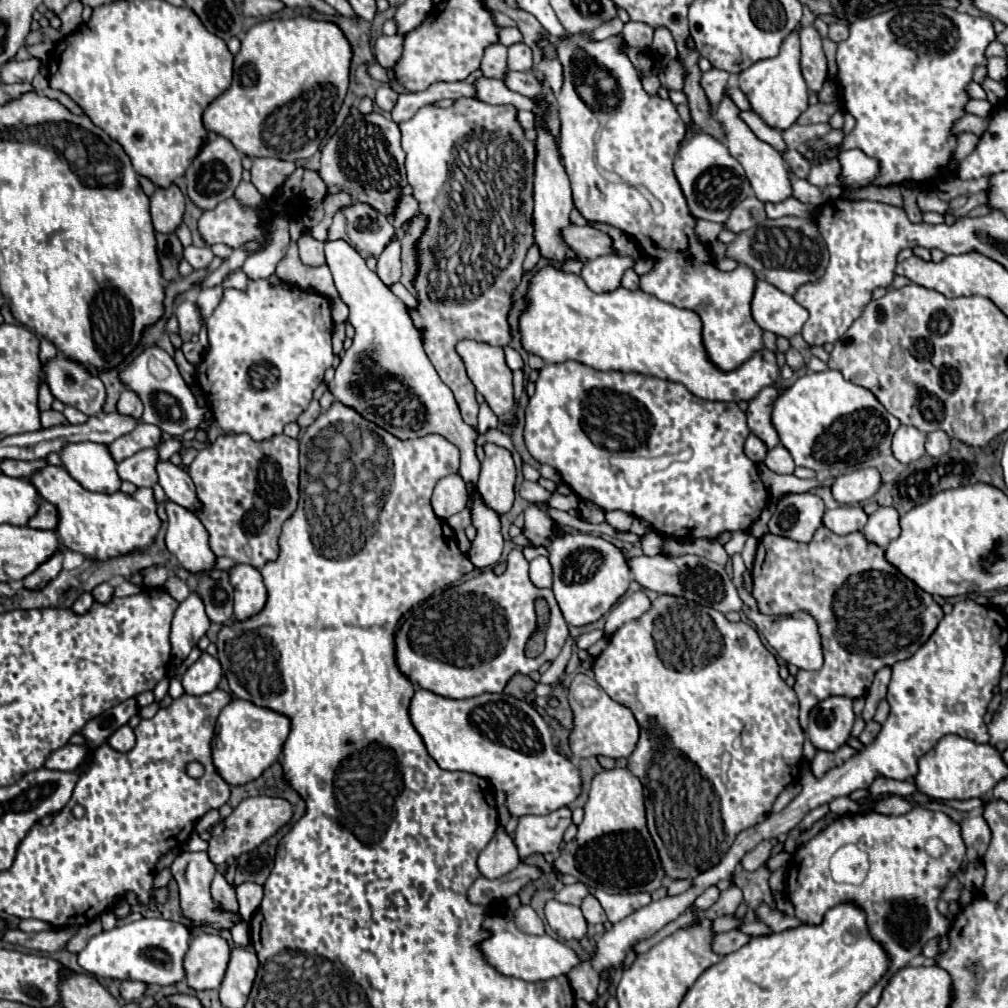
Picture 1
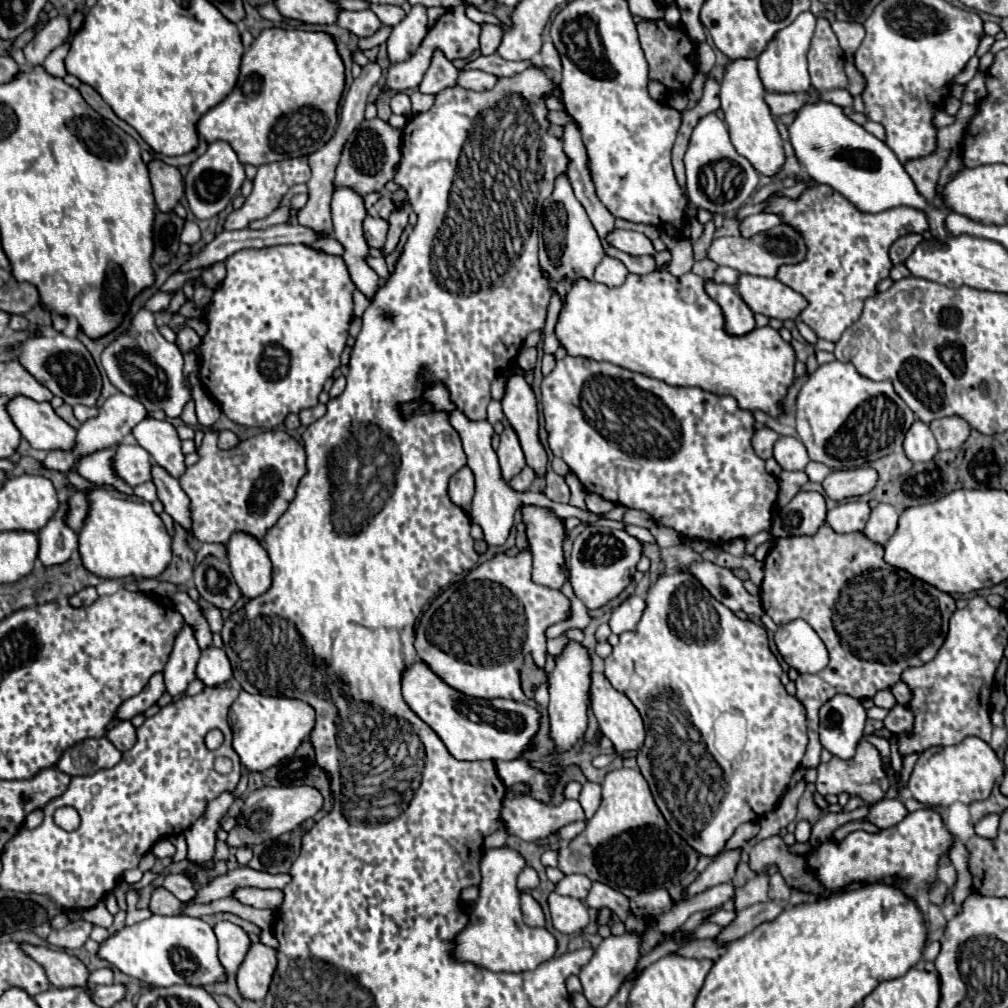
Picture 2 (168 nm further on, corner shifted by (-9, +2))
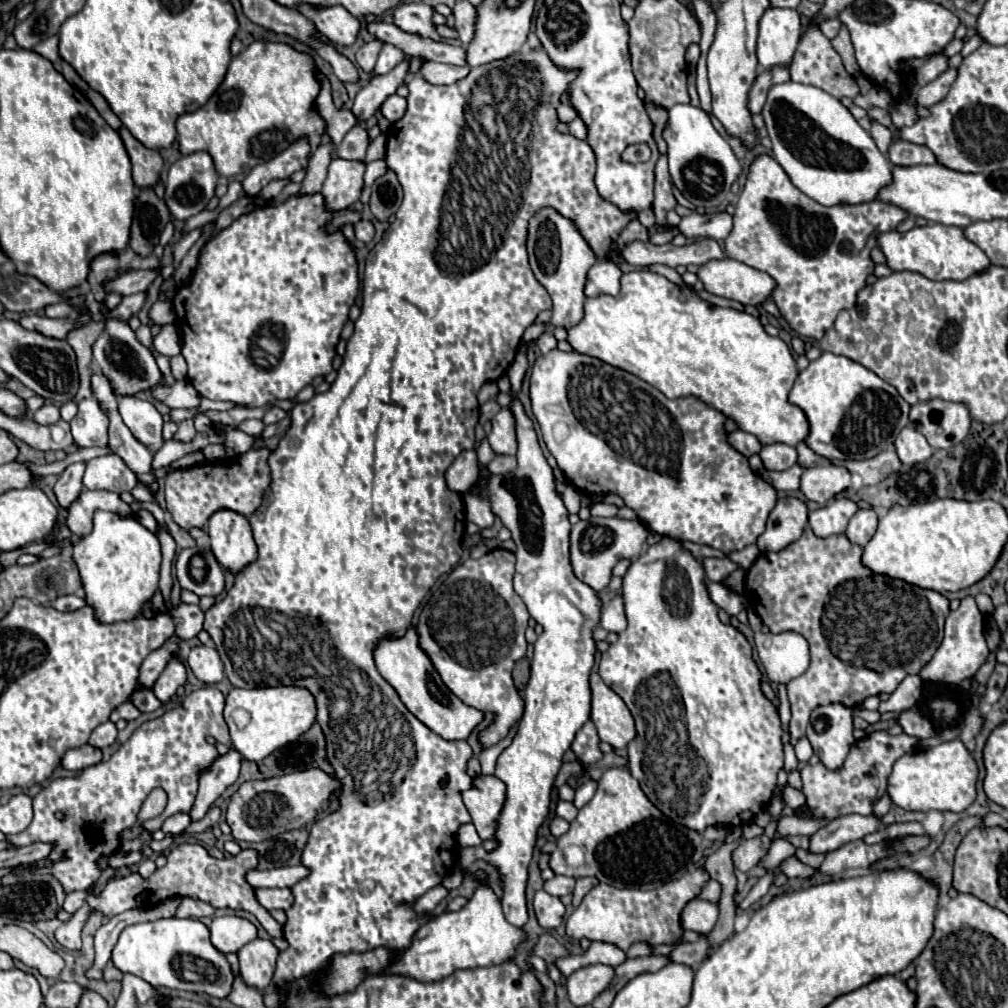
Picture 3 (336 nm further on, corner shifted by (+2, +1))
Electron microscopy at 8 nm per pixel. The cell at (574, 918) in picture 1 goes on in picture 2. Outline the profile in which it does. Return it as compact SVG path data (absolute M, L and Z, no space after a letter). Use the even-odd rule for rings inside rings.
M552 892L548 904L552 914L552 924L562 934L578 934L590 924L588 908L578 898L568 898Z

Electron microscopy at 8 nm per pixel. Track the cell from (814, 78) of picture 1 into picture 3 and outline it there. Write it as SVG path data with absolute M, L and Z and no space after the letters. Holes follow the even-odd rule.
M807 27L807 33L801 39L801 43L799 43L799 47L797 47L797 51L791 59L789 71L791 71L791 81L819 87L819 89L827 91L833 97L839 97L839 99L841 97L851 97L853 99L853 97L859 95L859 85L857 85L855 77L845 71L841 57L831 47L831 41L827 37L823 37L819 27Z

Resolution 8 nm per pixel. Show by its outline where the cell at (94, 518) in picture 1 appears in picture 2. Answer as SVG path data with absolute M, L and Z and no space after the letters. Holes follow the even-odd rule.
M104 488L88 490L86 498L90 508L78 532L78 550L92 574L102 578L154 578L164 572L172 558L172 538L150 502Z

